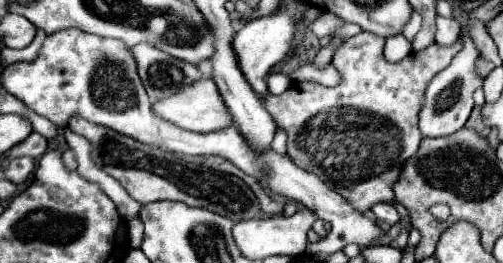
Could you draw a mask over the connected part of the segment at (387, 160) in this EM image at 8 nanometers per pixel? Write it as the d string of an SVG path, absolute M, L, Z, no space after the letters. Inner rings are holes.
M358 33L344 41L334 53L334 67L342 75L336 87L324 87L314 81L296 81L282 95L264 95L260 97L266 109L272 113L278 127L282 127L288 135L288 157L302 169L316 173L330 185L336 193L346 197L354 209L366 213L376 203L394 203L392 183L396 181L402 165L410 159L422 141L422 133L418 129L418 115L424 107L424 91L430 79L438 75L444 67L450 65L450 59L460 51L462 41L458 39L450 47L430 45L420 53L410 53L400 63L388 63L382 55L384 39L374 33Z

